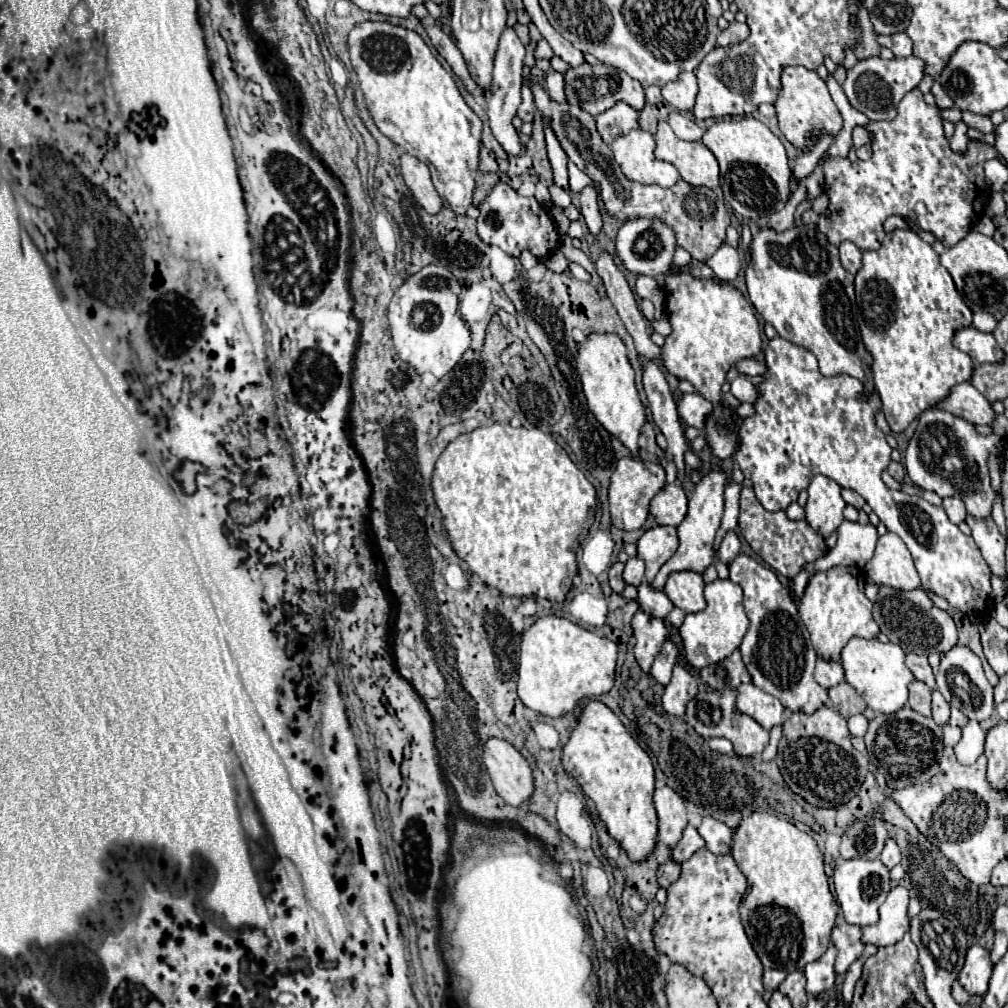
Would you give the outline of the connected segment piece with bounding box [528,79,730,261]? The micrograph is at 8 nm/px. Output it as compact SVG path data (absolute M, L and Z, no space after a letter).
M532 79L528 81L528 85L532 89L532 95L534 95L534 101L540 113L550 117L552 129L562 149L566 151L568 159L578 169L582 169L594 183L600 185L600 197L606 205L606 211L614 219L618 219L620 223L630 221L630 219L660 219L664 225L672 227L676 235L676 245L686 249L692 255L692 259L708 261L716 253L716 249L726 239L726 227L730 225L730 213L724 201L718 199L718 195L712 189L692 187L684 179L680 179L674 187L668 187L668 189L662 189L658 185L642 185L642 183L626 179L618 163L614 161L610 147L598 135L592 115L588 115L576 105L552 101L548 93L542 89L542 85Z

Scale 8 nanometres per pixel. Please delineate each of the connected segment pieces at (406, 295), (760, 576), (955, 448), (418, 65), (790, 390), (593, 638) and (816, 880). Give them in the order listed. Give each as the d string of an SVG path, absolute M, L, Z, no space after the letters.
M426 265L408 277L394 293L388 307L388 321L396 353L416 369L418 375L432 373L444 377L470 347L470 329L458 315L458 295L462 287L446 267Z
M744 553L730 563L730 579L744 589L744 609L750 627L740 645L740 653L752 683L764 693L780 699L780 703L794 713L814 713L820 705L826 705L828 691L814 681L816 651L790 597L790 589L778 581L772 569Z
M926 409L904 453L904 465L914 485L924 491L934 491L940 497L960 497L972 517L988 519L992 515L994 489L990 485L986 459L990 453L1000 453L1000 447L1000 437L982 437L974 431L974 425L964 419L952 417L942 409Z
M364 21L358 23L348 33L348 53L352 67L358 75L360 89L366 97L366 107L376 123L376 127L396 145L400 145L408 155L428 163L432 173L432 183L438 195L448 201L454 213L464 215L472 203L474 177L478 171L478 153L480 153L480 133L482 121L478 115L466 105L462 99L454 77L440 65L440 61L432 55L430 47L416 31L408 31L404 27L380 21Z
M782 337L770 341L764 359L768 371L764 373L766 381L758 385L760 399L754 403L756 415L744 421L740 429L740 439L742 439L740 449L734 455L744 477L754 483L758 501L768 511L786 509L790 503L796 501L798 493L808 487L814 475L826 475L834 479L838 485L850 487L856 493L860 493L866 499L866 503L872 507L872 511L880 517L880 521L886 525L886 529L896 533L906 543L908 551L912 553L924 589L930 589L936 595L944 597L954 609L958 609L968 617L974 615L976 619L984 619L984 615L990 615L990 611L994 609L990 597L992 573L986 561L982 559L982 553L976 547L974 539L970 535L964 535L954 523L950 523L942 507L936 507L922 497L914 497L902 491L892 491L880 479L880 473L892 461L890 459L892 449L886 443L884 433L874 423L874 415L880 409L880 397L874 393L870 395L870 399L862 399L860 395L864 391L864 385L850 375L824 377L818 369L816 357L810 351Z
M556 615L536 619L522 631L518 661L518 697L542 715L560 717L572 711L578 699L598 697L614 685L616 643Z
M752 813L744 817L732 835L732 857L748 879L748 893L740 903L744 931L766 969L802 971L806 963L816 961L830 945L830 931L838 915L838 903L830 893L824 873L822 853L816 841L794 823L772 813Z

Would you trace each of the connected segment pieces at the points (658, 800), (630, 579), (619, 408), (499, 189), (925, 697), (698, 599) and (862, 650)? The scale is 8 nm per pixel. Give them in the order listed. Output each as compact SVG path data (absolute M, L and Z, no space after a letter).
M658 787L652 799L658 811L658 841L674 847L682 839L682 831L688 825L684 799L670 787Z
M634 557L634 559L628 559L626 561L626 569L624 569L624 581L628 585L634 585L638 587L642 581L644 581L644 561Z
M592 333L588 335L586 343L578 345L578 373L582 379L584 395L588 399L588 409L596 415L600 425L610 433L616 435L634 455L638 453L638 437L640 429L646 423L646 411L638 397L636 389L636 373L628 363L628 351L622 339L614 333Z
M498 183L480 205L478 235L484 243L496 245L510 253L512 257L518 257L522 249L530 249L532 255L544 259L546 255L558 249L558 231L554 227L550 211L544 205L540 205L534 197L518 195L506 183Z
M914 679L910 683L910 707L926 717L930 717L930 687L926 683L920 683Z
M694 571L672 573L664 587L668 599L684 613L698 613L706 607L702 591L704 591L702 575Z
M852 637L840 653L846 671L846 683L866 701L876 713L894 713L908 701L908 683L914 679L912 671L904 665L904 651L896 643L880 643L878 639Z

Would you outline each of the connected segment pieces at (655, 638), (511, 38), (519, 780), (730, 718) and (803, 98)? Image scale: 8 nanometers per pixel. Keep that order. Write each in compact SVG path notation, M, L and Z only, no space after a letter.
M638 611L632 617L632 631L636 637L634 655L644 673L650 673L652 659L660 653L660 647L668 639L668 629L662 619L648 617L644 611Z
M504 27L502 35L500 35L500 45L494 57L494 83L492 83L492 91L486 97L488 101L488 119L490 119L490 129L492 135L496 137L496 141L502 145L502 149L508 155L518 155L520 153L520 139L518 139L518 131L512 125L512 117L516 115L516 109L520 105L520 87L522 87L522 67L524 67L524 45L520 43L518 35L514 33L512 27Z
M490 737L484 743L482 761L488 769L496 793L508 805L518 807L518 803L526 803L530 799L534 791L532 769L508 741Z
M700 691L694 699L688 701L684 721L692 725L692 729L704 739L710 737L730 739L734 743L734 751L740 757L752 757L756 753L762 753L768 743L768 731L764 731L764 727L760 727L760 723L756 723L752 717L736 711L734 699L736 699L734 691Z
M784 67L780 81L782 81L782 89L778 93L774 107L780 121L780 131L794 147L802 151L810 149L808 135L812 131L818 131L824 135L824 133L838 133L842 129L843 121L840 111L834 105L824 79L820 79L816 71L806 67Z

